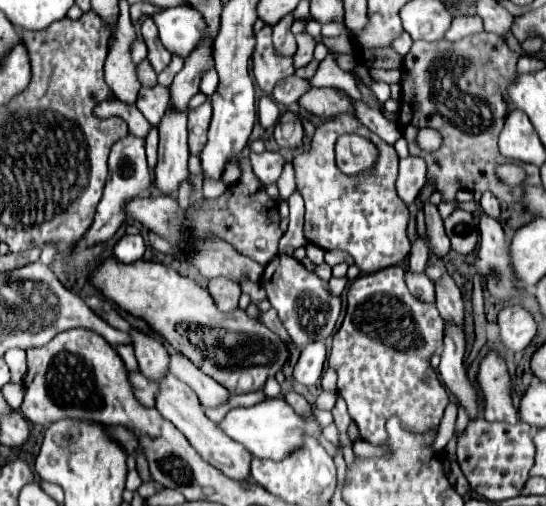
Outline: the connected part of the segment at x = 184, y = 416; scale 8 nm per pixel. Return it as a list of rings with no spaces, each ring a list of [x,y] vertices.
[[[168,373],[160,381],[160,395],[156,399],[156,409],[178,431],[184,433],[184,437],[200,453],[200,457],[204,457],[204,461],[208,461],[210,465],[216,465],[216,469],[220,469],[226,477],[232,477],[236,481],[248,481],[248,477],[250,477],[248,465],[252,461],[252,455],[240,443],[232,441],[230,437],[224,437],[224,433],[220,433],[220,429],[210,419],[206,419],[206,415],[202,411],[202,405],[200,405],[200,399],[196,397],[196,393],[186,383],[176,379],[172,373]]]

